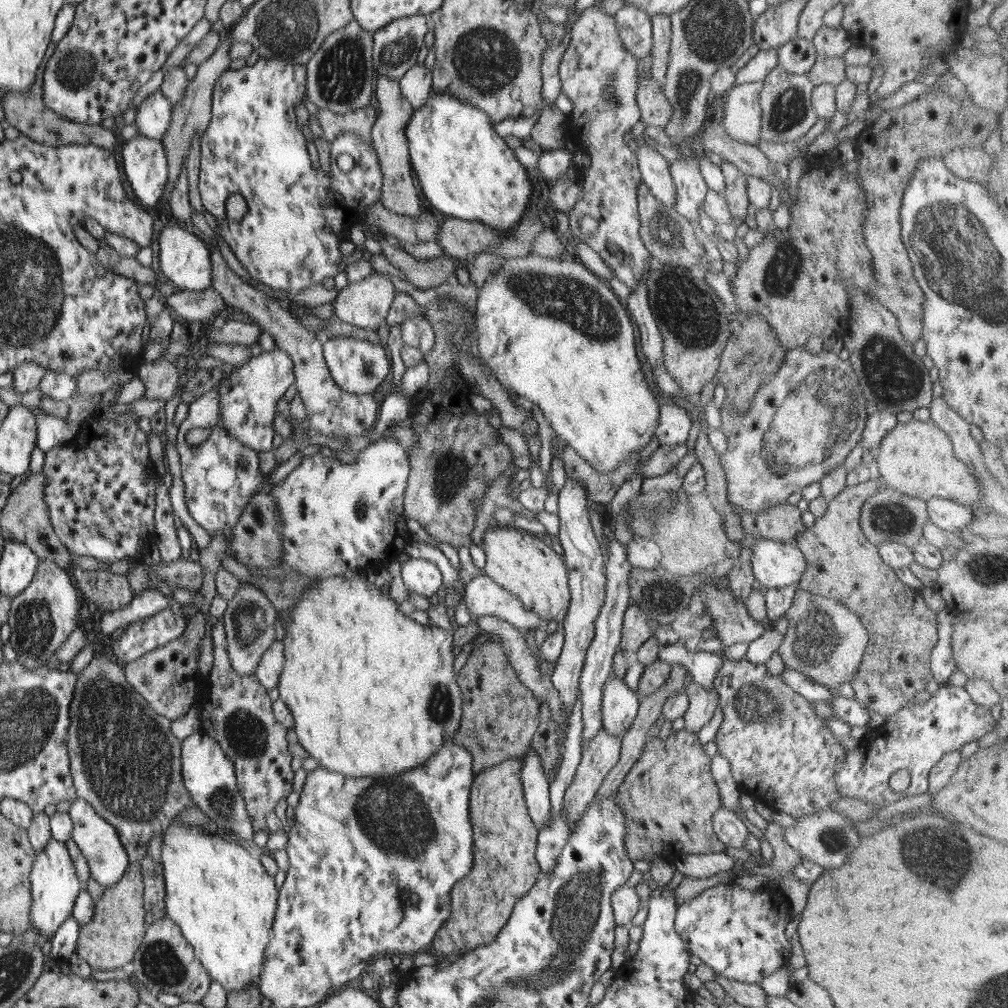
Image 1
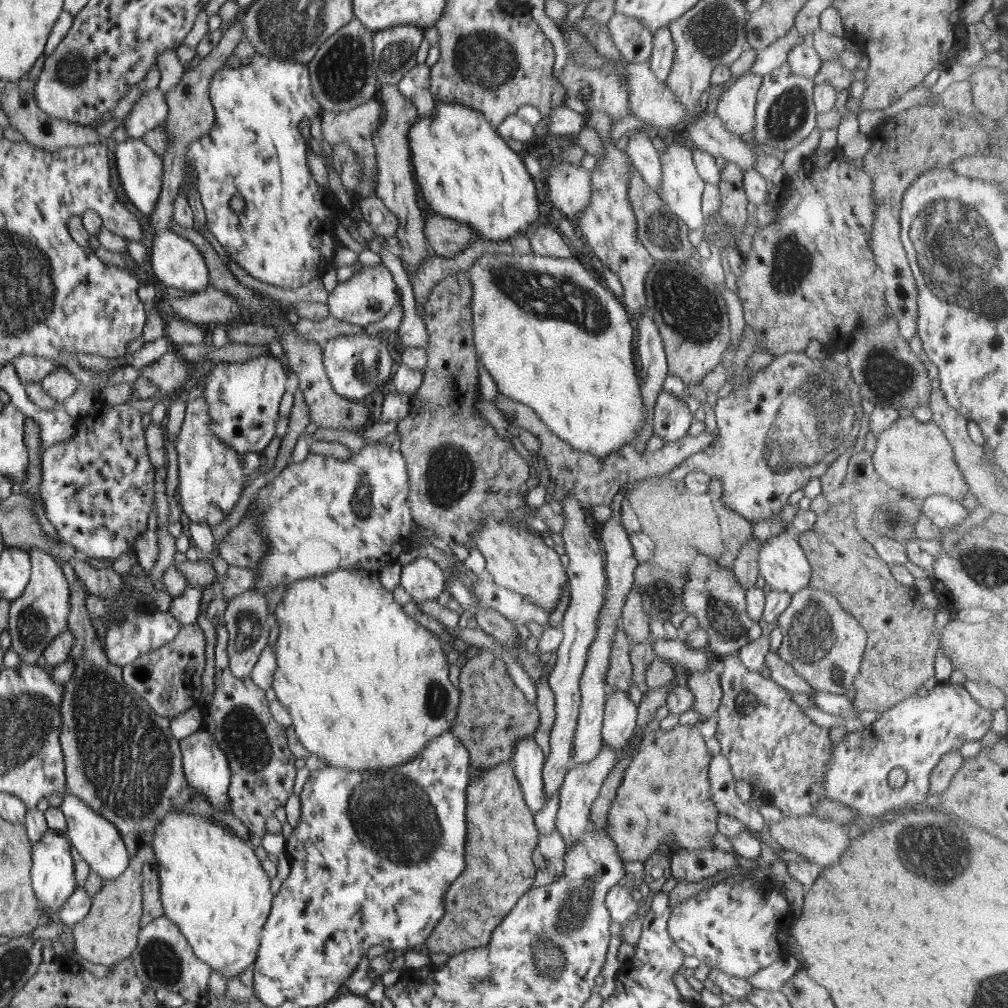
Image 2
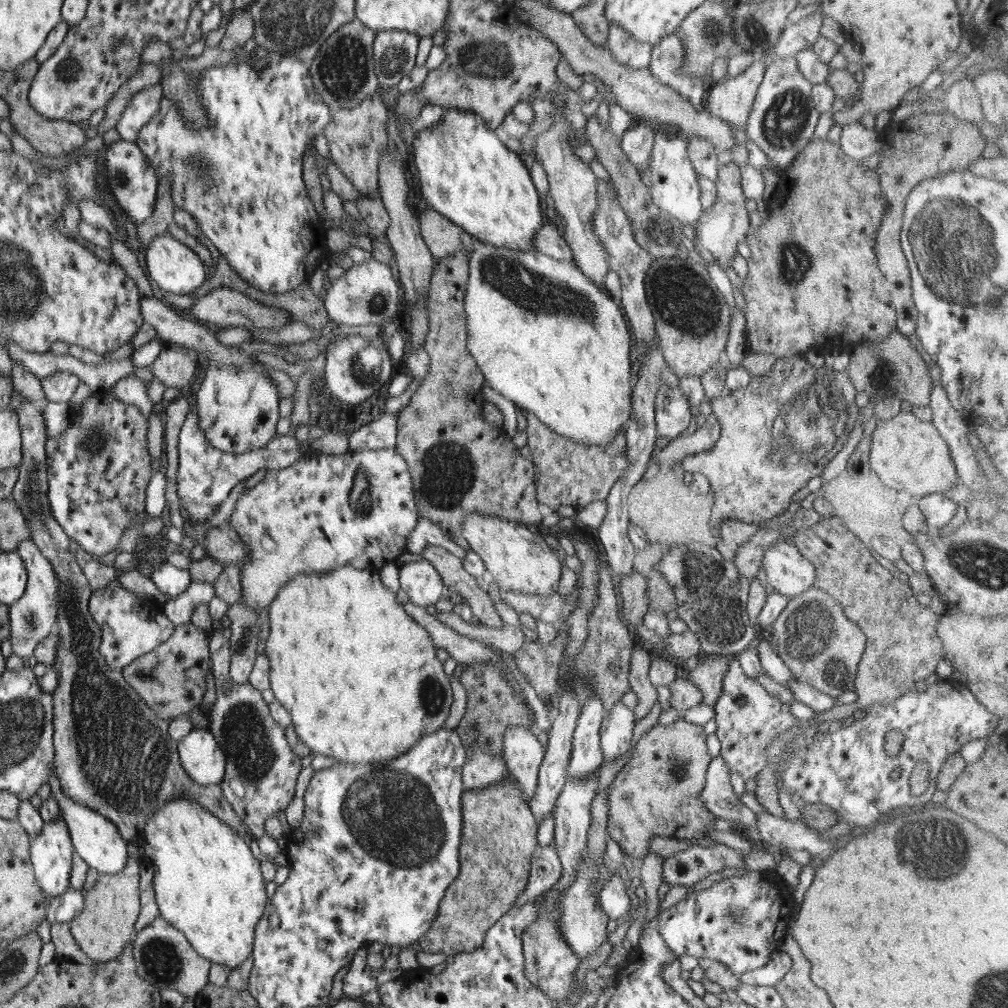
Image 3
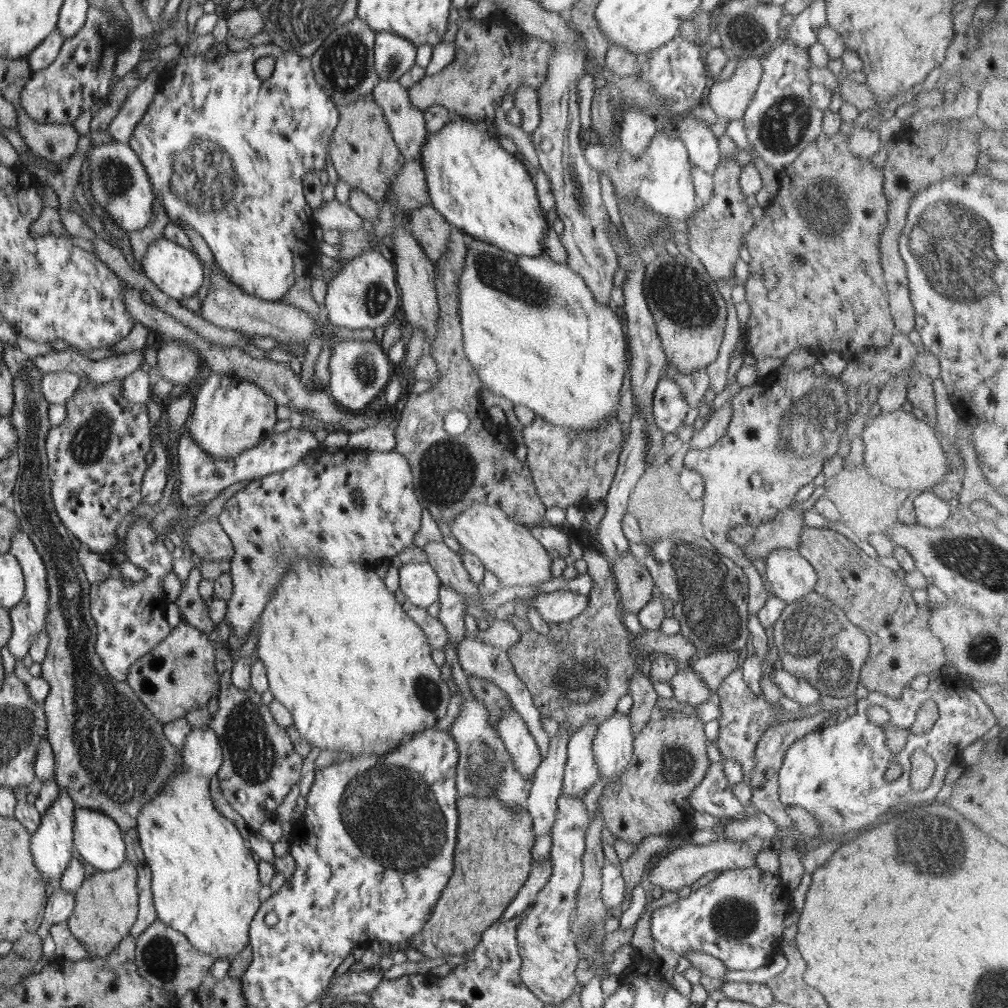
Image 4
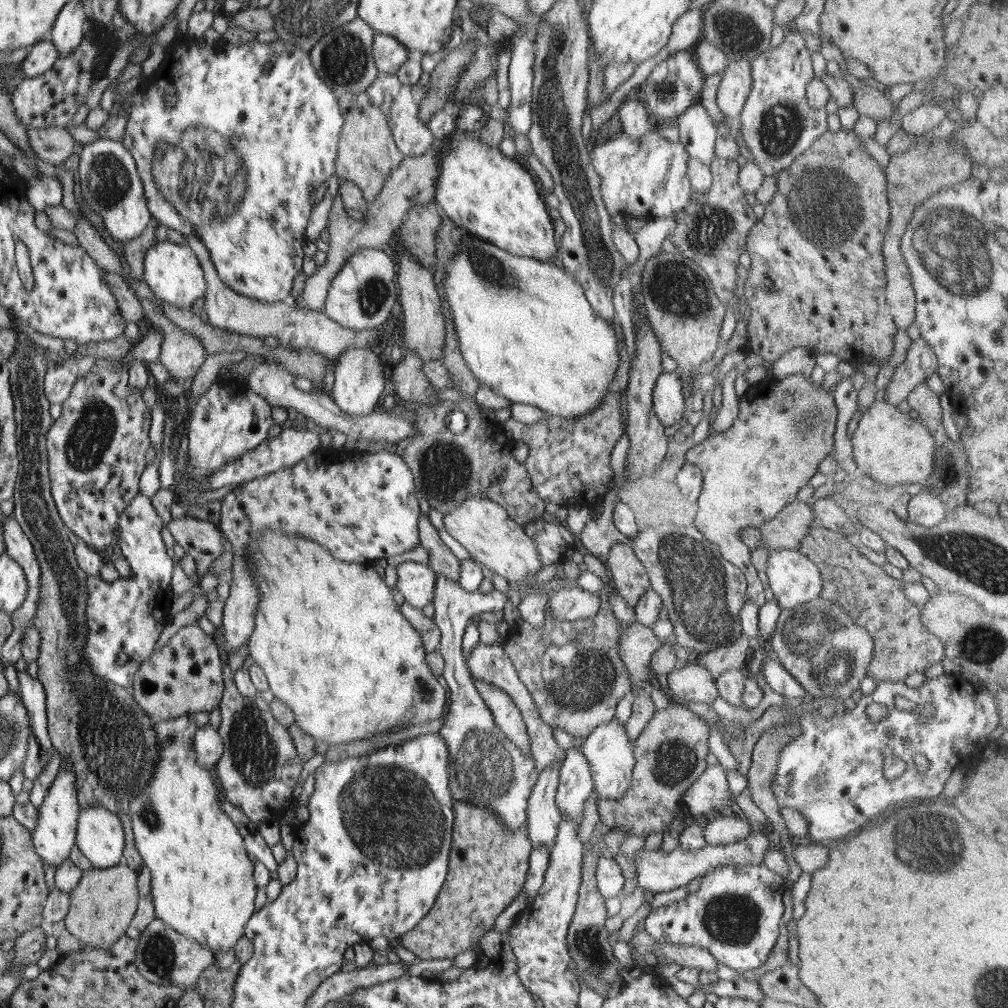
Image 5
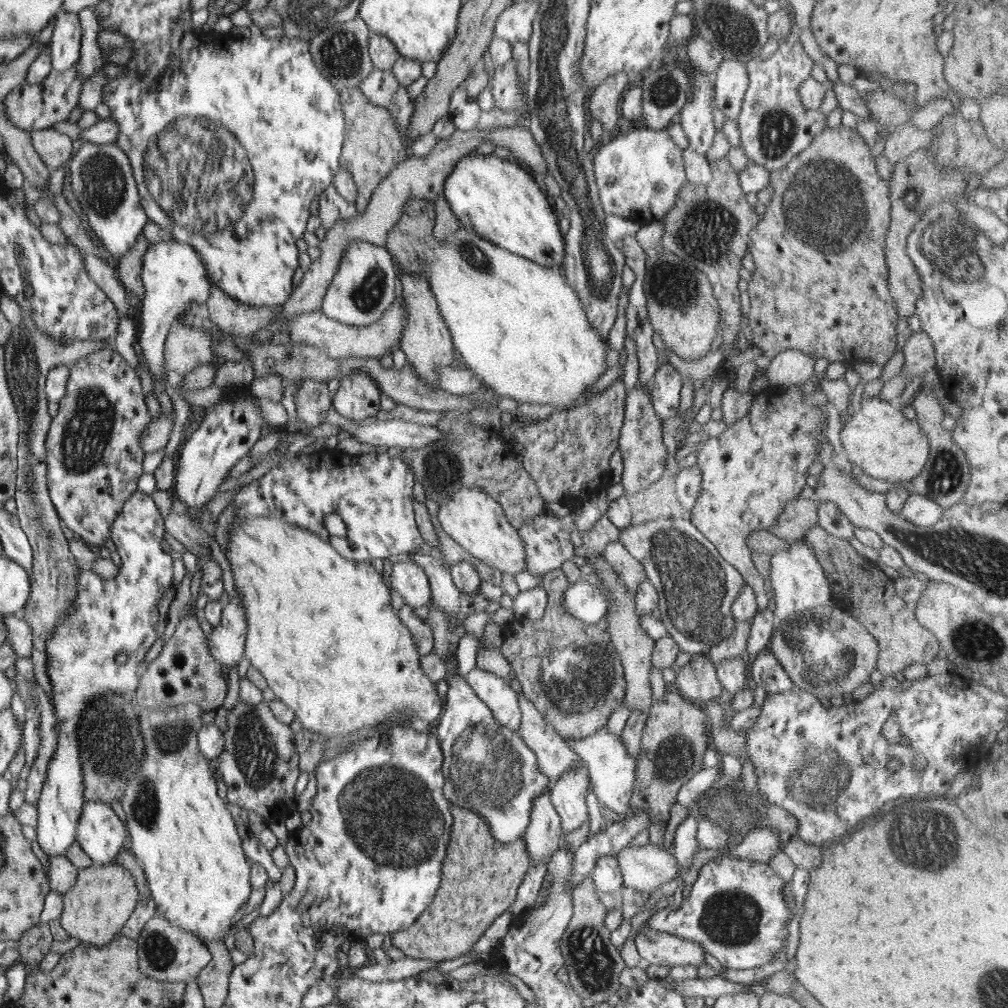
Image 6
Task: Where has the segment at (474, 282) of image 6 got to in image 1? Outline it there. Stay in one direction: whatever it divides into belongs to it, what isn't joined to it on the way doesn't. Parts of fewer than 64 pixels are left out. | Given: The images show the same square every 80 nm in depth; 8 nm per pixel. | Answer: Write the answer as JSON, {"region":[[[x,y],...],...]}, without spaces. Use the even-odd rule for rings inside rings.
{"region":[[[530,253],[524,257],[505,258],[505,262],[488,281],[484,281],[482,289],[478,290],[477,305],[472,310],[476,323],[478,338],[478,354],[486,366],[498,377],[501,386],[514,391],[524,403],[535,404],[543,410],[544,416],[558,437],[563,437],[567,446],[573,448],[582,458],[585,458],[592,468],[604,474],[616,470],[631,454],[639,453],[652,437],[660,418],[660,403],[646,381],[646,374],[640,367],[640,360],[636,355],[636,336],[634,326],[628,318],[628,313],[618,301],[609,284],[586,269],[580,260],[560,261],[558,258],[542,257]]]}

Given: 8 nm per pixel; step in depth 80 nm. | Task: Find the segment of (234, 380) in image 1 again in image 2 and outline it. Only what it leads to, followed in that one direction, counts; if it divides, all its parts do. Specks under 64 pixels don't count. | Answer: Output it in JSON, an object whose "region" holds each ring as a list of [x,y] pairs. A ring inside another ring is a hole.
{"region":[[[259,355],[243,363],[224,363],[216,365],[212,369],[210,377],[204,389],[204,396],[209,404],[209,415],[211,420],[208,428],[226,446],[231,446],[236,452],[247,453],[257,452],[262,454],[270,440],[276,436],[276,420],[279,417],[279,404],[287,385],[288,376],[286,375],[285,364],[280,358],[270,355]]]}

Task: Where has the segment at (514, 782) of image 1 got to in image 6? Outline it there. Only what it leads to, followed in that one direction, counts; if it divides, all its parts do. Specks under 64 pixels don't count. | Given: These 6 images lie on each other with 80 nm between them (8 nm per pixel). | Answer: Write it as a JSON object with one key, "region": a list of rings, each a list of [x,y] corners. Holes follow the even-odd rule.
{"region":[[[451,805],[450,810],[453,825],[443,862],[442,878],[435,897],[430,906],[408,928],[387,937],[387,944],[400,948],[412,959],[446,961],[471,952],[486,929],[510,908],[516,898],[518,887],[531,865],[527,842],[522,836],[511,843],[502,844],[493,838],[487,820],[481,814],[456,805]]]}

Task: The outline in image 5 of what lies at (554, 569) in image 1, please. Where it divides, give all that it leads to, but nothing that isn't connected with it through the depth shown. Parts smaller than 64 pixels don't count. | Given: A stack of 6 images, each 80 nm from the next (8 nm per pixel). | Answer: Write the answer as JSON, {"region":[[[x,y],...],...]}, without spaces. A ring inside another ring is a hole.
{"region":[[[470,496],[468,500],[462,500],[460,506],[452,510],[452,513],[446,513],[443,518],[444,528],[448,534],[470,553],[470,557],[474,557],[478,563],[481,562],[485,569],[506,578],[507,582],[521,583],[542,569],[536,544],[528,538],[523,526],[512,521],[507,511],[494,500]]]}

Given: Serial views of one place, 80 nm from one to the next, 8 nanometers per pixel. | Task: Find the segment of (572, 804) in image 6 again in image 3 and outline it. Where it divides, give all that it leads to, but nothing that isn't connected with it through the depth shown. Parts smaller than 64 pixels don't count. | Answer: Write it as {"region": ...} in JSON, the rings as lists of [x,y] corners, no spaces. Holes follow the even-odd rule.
{"region":[[[590,695],[584,700],[573,734],[568,779],[585,779],[600,768],[603,752],[599,730],[605,715],[605,706],[600,697]]]}

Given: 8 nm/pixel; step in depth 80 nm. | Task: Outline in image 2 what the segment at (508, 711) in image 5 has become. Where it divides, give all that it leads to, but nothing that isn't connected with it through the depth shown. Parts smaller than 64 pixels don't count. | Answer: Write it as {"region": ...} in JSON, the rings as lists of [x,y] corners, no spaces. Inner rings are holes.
{"region":[[[533,737],[517,740],[509,763],[514,768],[525,803],[533,815],[538,814],[547,803],[542,776],[544,762],[545,754]]]}

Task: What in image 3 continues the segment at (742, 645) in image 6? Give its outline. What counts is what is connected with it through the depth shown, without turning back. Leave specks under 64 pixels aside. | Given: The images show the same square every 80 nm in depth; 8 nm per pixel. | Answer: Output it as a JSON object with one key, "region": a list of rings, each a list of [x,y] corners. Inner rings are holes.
{"region":[[[725,654],[715,655],[712,659],[705,659],[702,662],[696,659],[684,668],[687,679],[701,690],[702,704],[715,706],[723,689],[723,680],[728,670],[729,660],[734,657],[733,654]]]}

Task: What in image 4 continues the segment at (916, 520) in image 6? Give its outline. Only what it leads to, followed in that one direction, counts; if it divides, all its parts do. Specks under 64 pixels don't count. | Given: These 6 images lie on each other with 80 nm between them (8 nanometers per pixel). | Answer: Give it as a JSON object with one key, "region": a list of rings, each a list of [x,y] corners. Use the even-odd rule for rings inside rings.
{"region":[[[935,490],[924,492],[913,500],[917,525],[928,529],[936,529],[946,523],[953,511],[948,502],[938,498]]]}

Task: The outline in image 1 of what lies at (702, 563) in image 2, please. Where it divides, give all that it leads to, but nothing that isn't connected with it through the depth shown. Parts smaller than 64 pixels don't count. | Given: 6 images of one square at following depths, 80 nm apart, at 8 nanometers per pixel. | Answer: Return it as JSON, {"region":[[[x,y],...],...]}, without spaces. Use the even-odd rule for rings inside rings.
{"region":[[[704,584],[704,592],[708,596],[708,604],[710,604],[710,614],[716,618],[716,633],[719,634],[715,642],[722,644],[723,647],[727,647],[737,642],[750,643],[757,638],[760,638],[766,630],[769,628],[769,624],[766,621],[753,620],[747,612],[745,603],[739,598],[736,598],[731,593],[731,588],[718,589],[718,587],[712,586],[712,584]]]}

